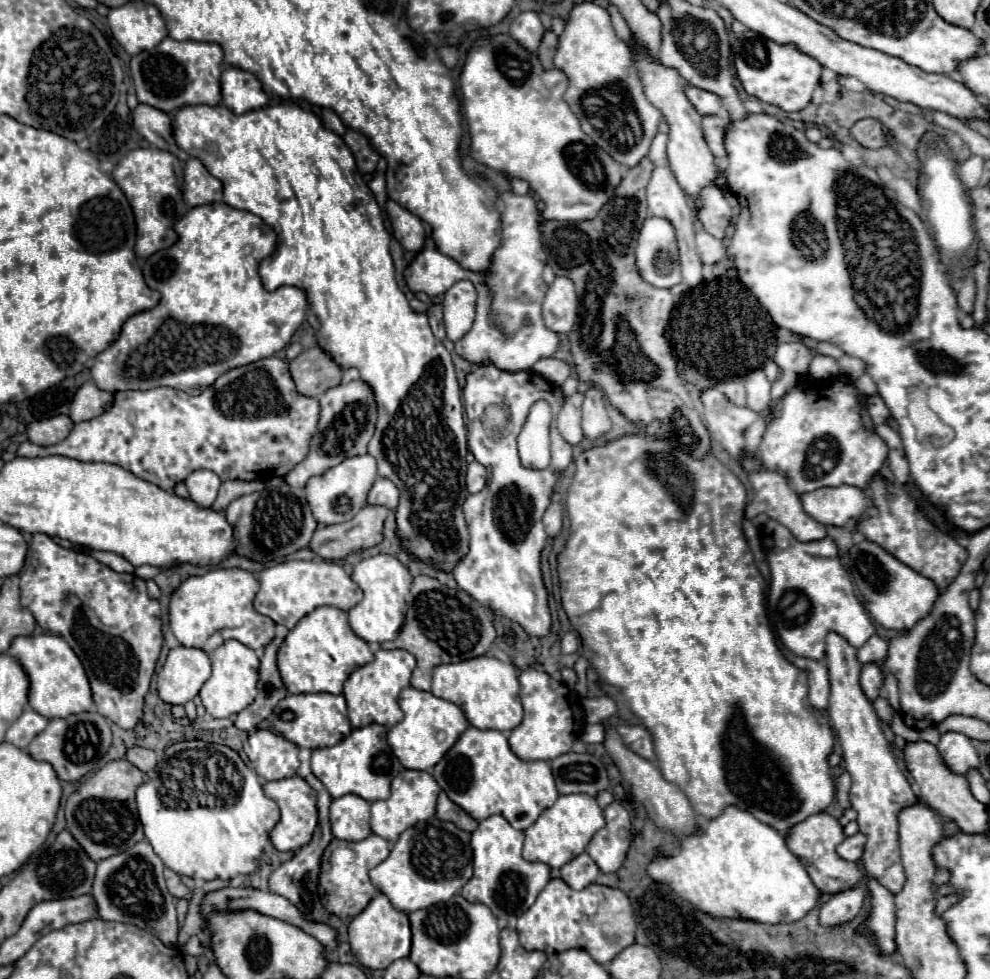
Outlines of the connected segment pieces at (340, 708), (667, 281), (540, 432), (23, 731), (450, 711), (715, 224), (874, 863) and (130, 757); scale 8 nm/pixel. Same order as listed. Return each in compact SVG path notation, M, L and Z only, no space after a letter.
M331 693L287 695L285 699L281 699L281 703L277 703L269 721L273 723L279 735L295 743L297 747L319 749L319 747L333 747L351 733L351 723L345 711L347 711L347 705L343 695L331 695Z
M649 217L645 219L637 239L637 269L641 277L655 287L673 287L681 283L679 251L675 241L675 229L669 219Z
M537 401L532 405L517 439L519 459L523 467L545 469L549 465L551 461L549 425L551 425L551 407L546 401Z
M25 709L23 715L9 727L7 735L5 735L5 741L13 743L15 747L19 747L21 751L27 751L27 745L31 743L31 739L41 733L45 727L47 727L49 719L39 715L37 711L33 709Z
M405 687L401 691L399 707L403 709L405 717L403 717L403 721L399 721L397 725L393 725L389 729L387 743L405 769L425 771L429 767L435 767L439 763L441 755L445 755L445 751L449 751L449 747L453 747L453 743L459 739L461 731L465 731L465 727L469 725L463 711L457 705L435 697L433 693L419 691L415 687Z
M707 187L701 193L703 207L697 211L697 219L703 223L705 231L709 231L713 237L723 239L725 229L733 223L733 213L729 203L725 201L723 193L717 187Z
M827 635L827 669L831 681L831 699L829 699L829 717L833 729L837 731L845 769L851 775L851 807L857 811L859 831L867 835L863 867L869 877L875 877L891 893L899 893L905 883L905 873L899 855L899 823L897 815L901 809L915 805L919 799L907 783L905 775L897 767L891 745L887 743L881 723L871 707L871 701L865 697L859 685L861 663L857 663L857 649L849 647L839 635Z
M129 747L125 753L125 759L129 763L133 763L137 769L141 771L151 771L157 765L157 755L151 749L143 749L143 747Z

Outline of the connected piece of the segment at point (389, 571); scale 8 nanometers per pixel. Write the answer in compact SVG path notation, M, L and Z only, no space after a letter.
M379 553L375 557L361 559L355 569L351 579L363 589L363 601L357 603L353 609L349 609L349 625L357 637L367 641L369 645L377 645L383 641L391 641L399 635L399 629L403 625L405 613L407 613L407 603L405 595L411 589L413 577L409 575L407 567L385 553Z

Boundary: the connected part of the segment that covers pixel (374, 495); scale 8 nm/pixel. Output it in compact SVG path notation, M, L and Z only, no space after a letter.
M377 479L367 495L367 505L383 505L387 509L395 509L399 503L399 491L389 479Z

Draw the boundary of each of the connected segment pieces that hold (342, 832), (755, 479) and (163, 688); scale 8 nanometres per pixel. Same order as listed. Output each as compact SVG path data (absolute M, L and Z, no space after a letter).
M343 795L331 803L331 831L343 841L361 841L371 835L371 805L359 795Z
M745 459L743 469L747 471L749 481L751 481L751 485L753 485L753 491L755 491L753 501L745 507L745 513L747 513L745 517L747 517L747 519L753 519L753 517L757 517L759 513L765 513L765 515L769 515L771 519L775 519L777 523L781 523L783 527L787 527L787 529L793 533L793 537L795 537L797 541L803 541L803 543L807 543L807 541L819 541L819 539L825 539L825 537L827 537L825 527L821 527L821 523L817 523L815 519L809 519L809 515L805 515L803 505L801 505L801 499L799 499L799 495L787 485L785 475L779 475L779 473L773 473L773 471L765 471L765 467L761 467L759 459Z
M173 647L163 669L157 673L159 697L169 705L191 701L211 675L211 661L205 651L193 647Z

